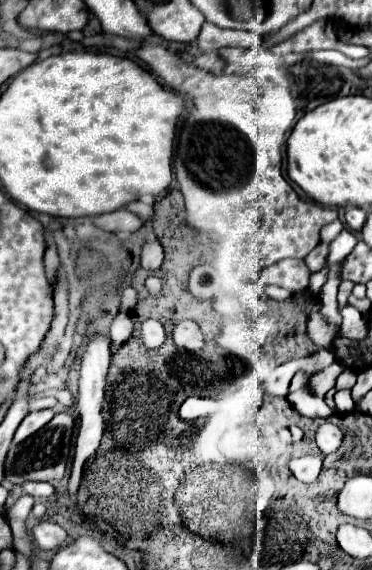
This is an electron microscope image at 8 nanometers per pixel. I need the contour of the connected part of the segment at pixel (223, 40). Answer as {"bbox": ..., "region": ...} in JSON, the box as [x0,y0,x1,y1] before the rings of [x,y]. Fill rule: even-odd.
{"bbox":[197,24,249,52],"region":[[[203,24],[201,34],[197,38],[197,48],[201,52],[221,50],[221,48],[229,48],[229,46],[249,48],[249,32],[223,30],[223,28],[217,28],[215,24]]]}

